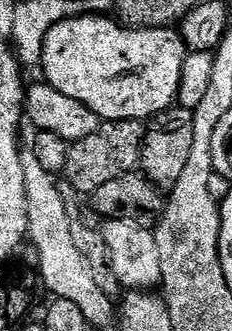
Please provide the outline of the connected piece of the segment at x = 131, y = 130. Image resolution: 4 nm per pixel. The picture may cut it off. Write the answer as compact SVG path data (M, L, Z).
M106 121L94 131L94 135L71 142L62 172L63 180L74 186L77 193L91 195L98 191L98 187L118 179L118 175L133 172L140 163L145 128L144 121Z

